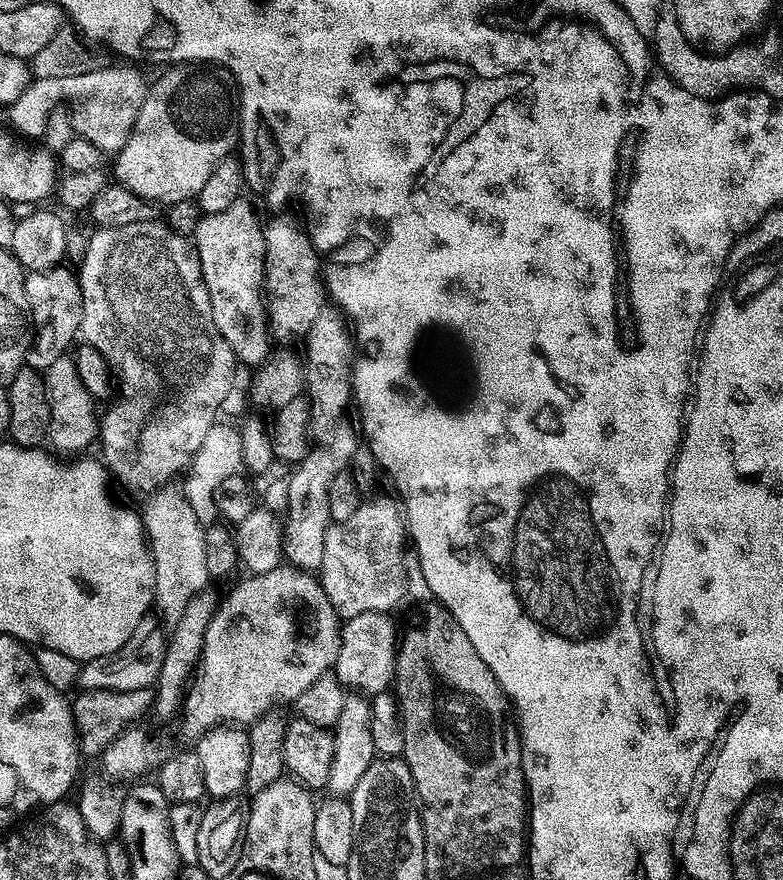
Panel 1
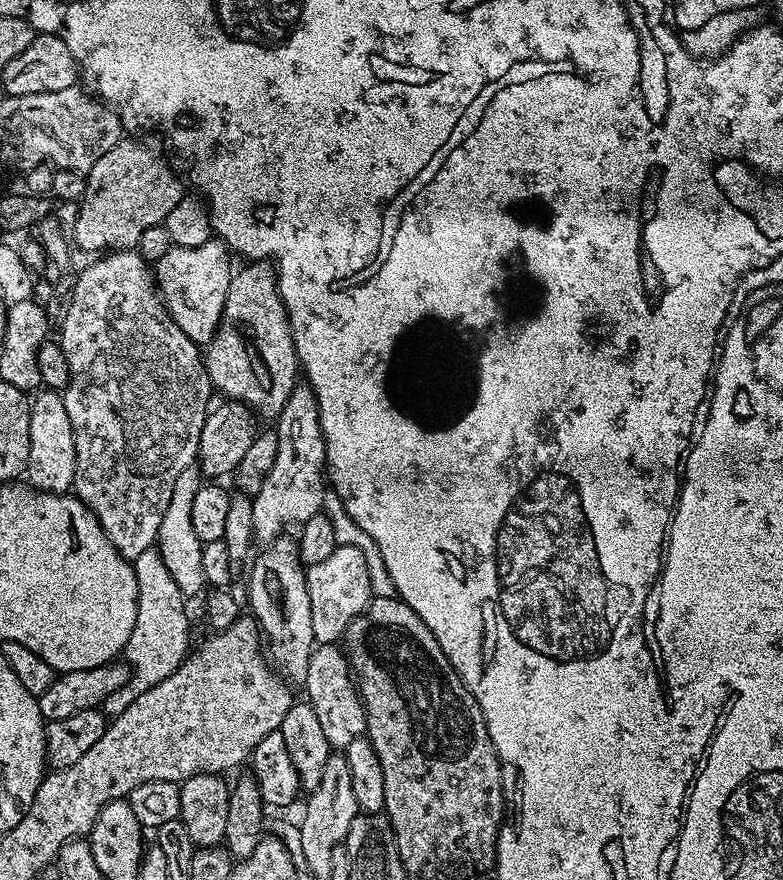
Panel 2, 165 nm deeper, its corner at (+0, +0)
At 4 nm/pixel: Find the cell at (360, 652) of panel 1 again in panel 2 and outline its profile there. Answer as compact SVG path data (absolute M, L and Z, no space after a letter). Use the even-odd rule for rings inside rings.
M336 644L313 647L302 688L308 691L307 703L317 714L319 725L333 749L344 750L350 742L365 735L364 701L357 691L358 685L347 655Z

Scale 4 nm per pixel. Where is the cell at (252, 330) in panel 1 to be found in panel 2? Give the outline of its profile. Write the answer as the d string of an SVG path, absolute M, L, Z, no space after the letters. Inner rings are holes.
M216 238L193 248L172 246L169 249L154 264L158 273L158 295L180 332L189 336L198 346L207 345L220 325L228 287L234 275L234 267L228 261L230 253Z

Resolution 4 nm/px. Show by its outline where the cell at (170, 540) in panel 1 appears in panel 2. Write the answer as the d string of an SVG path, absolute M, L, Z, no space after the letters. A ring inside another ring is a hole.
M147 548L132 562L132 565L135 577L138 578L138 611L135 615L134 629L131 631L124 651L125 661L131 670L127 683L112 695L108 695L102 703L103 711L110 716L120 715L126 706L130 706L146 690L152 689L165 678L170 678L170 674L174 674L174 670L178 670L178 666L190 652L190 647L188 648L188 616L184 613L186 597L182 590L178 590L178 582L174 582L170 578L170 570L166 570L166 562L162 562L159 549Z

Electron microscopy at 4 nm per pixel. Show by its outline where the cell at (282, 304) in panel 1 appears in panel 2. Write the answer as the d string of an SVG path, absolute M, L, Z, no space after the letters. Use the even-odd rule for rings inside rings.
M264 262L244 267L232 277L220 325L203 349L202 359L219 395L248 405L261 421L272 422L280 417L298 383L296 347L273 269Z

